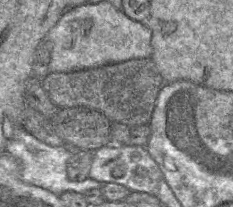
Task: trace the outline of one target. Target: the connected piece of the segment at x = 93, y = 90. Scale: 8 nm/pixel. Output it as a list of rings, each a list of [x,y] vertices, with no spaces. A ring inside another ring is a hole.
[[[151,58],[130,59],[73,72],[53,72],[42,79],[50,101],[58,108],[84,106],[103,113],[112,123],[136,127],[149,124],[163,78]]]

